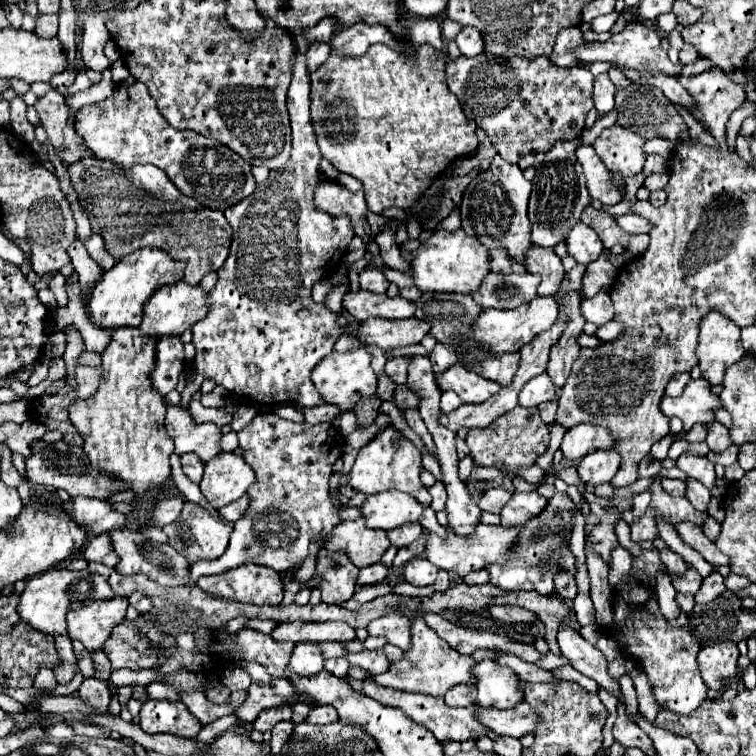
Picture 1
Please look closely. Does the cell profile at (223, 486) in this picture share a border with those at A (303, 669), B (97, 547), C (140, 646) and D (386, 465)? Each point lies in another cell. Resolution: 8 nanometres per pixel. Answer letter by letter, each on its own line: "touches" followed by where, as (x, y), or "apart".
A: apart
B: apart
C: apart
D: apart

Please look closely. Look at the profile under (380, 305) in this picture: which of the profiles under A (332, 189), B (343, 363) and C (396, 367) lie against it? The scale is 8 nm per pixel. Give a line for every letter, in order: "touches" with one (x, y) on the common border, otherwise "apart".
A: apart
B: apart
C: apart

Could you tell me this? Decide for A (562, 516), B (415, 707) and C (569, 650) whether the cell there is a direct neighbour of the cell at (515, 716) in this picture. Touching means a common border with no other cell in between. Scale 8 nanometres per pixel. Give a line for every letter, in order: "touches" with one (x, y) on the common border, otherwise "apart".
A: apart
B: touches (479, 720)
C: apart

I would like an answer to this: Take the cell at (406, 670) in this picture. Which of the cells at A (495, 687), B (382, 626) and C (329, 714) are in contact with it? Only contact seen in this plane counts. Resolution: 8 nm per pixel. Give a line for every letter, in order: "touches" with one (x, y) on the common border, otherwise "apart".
A: touches (473, 673)
B: touches (410, 636)
C: apart

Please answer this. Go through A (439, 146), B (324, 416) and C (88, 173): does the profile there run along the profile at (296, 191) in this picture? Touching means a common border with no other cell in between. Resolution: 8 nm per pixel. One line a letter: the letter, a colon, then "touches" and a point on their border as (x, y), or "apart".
A: touches (310, 117)
B: touches (313, 405)
C: touches (230, 240)

